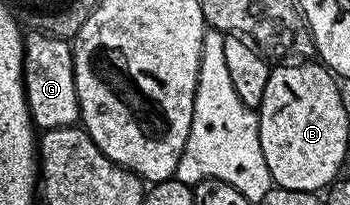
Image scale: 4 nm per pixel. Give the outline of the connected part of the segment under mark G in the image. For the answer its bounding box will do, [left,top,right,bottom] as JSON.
[24,32,81,132]

